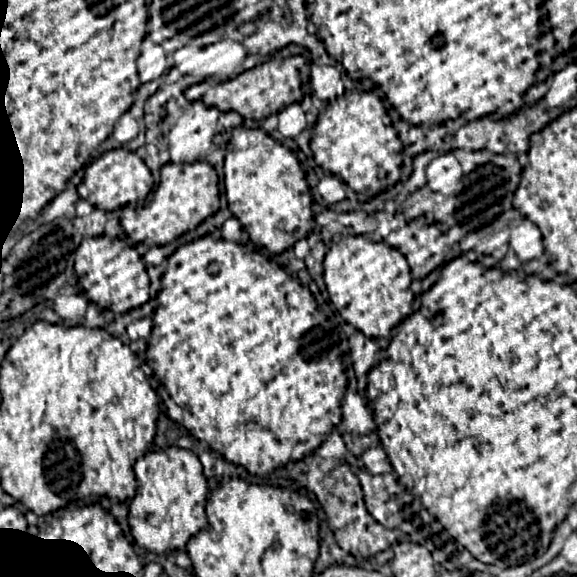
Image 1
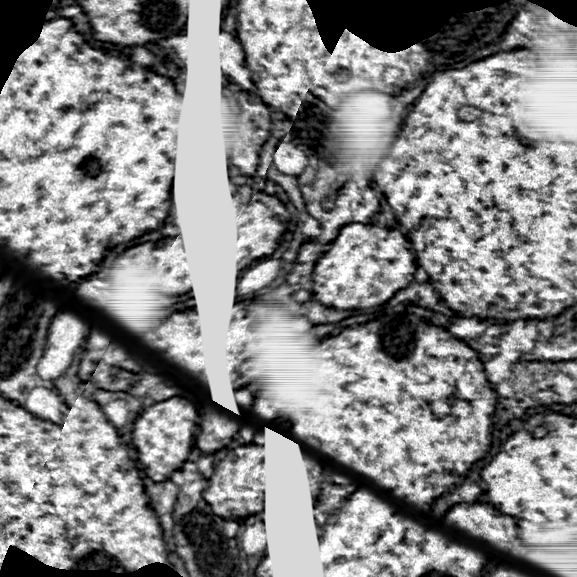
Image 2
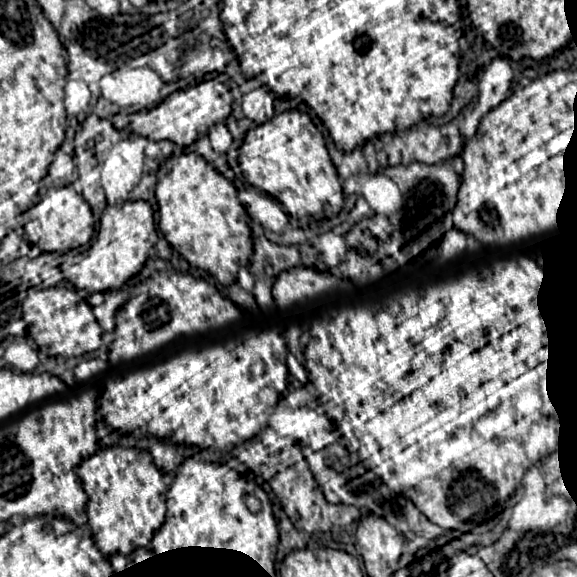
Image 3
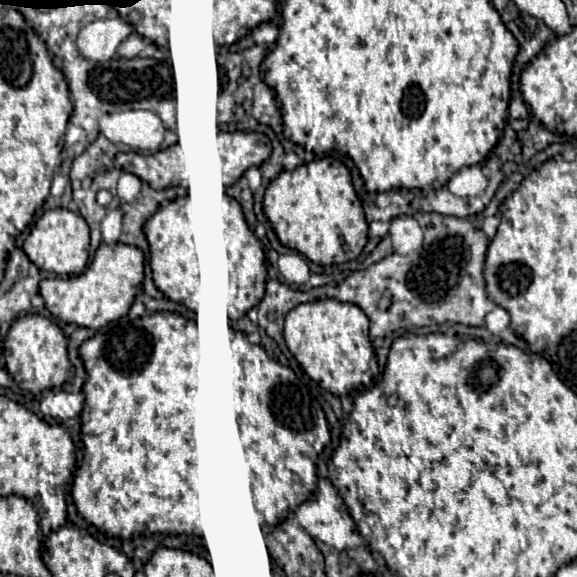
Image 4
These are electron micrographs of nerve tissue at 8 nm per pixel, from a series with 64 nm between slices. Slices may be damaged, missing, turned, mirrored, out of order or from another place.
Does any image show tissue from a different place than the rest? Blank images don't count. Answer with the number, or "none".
none

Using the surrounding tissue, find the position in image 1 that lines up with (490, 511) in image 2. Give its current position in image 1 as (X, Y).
(204, 499)

